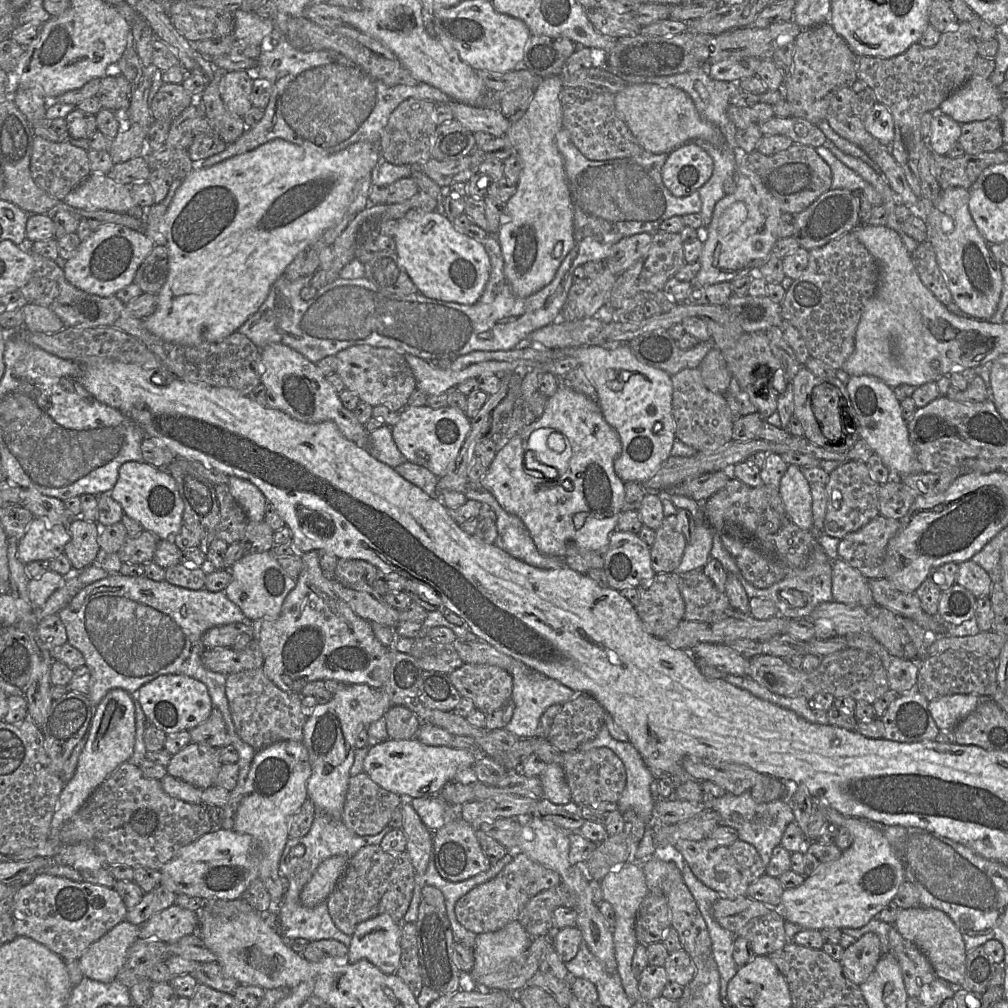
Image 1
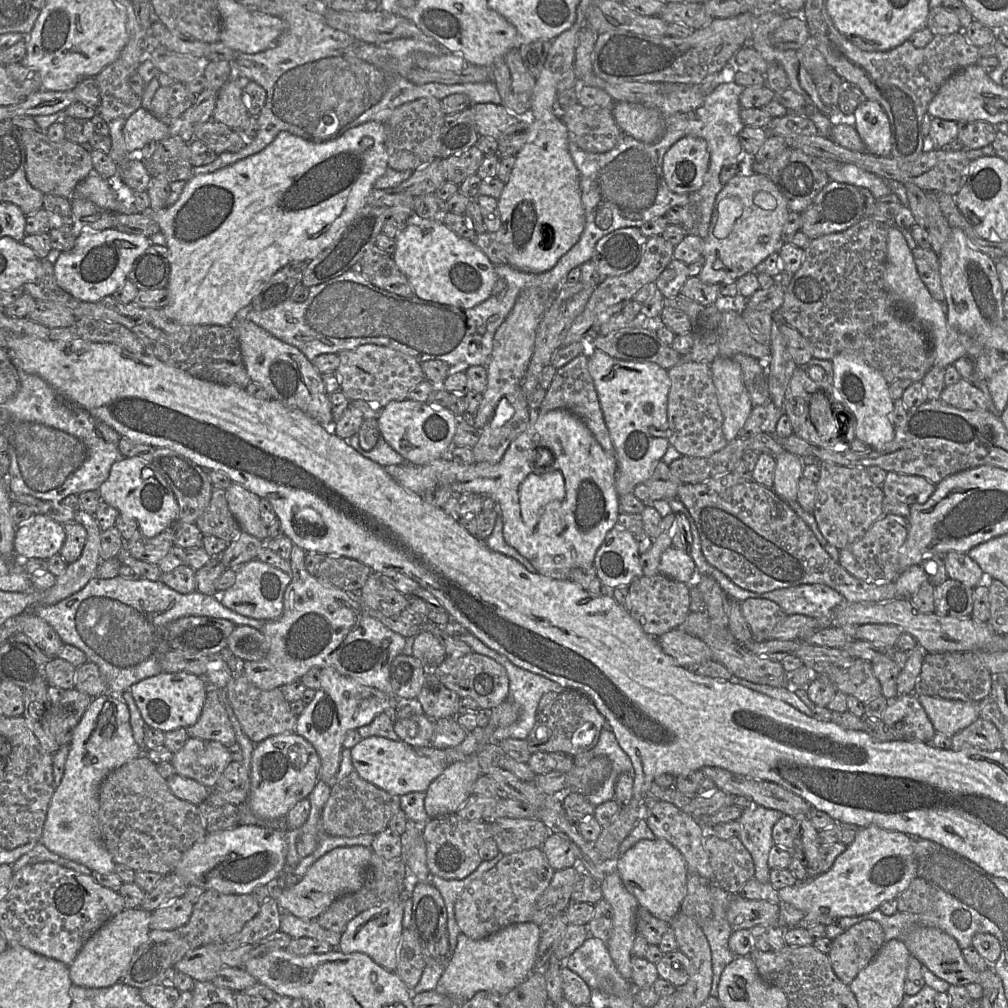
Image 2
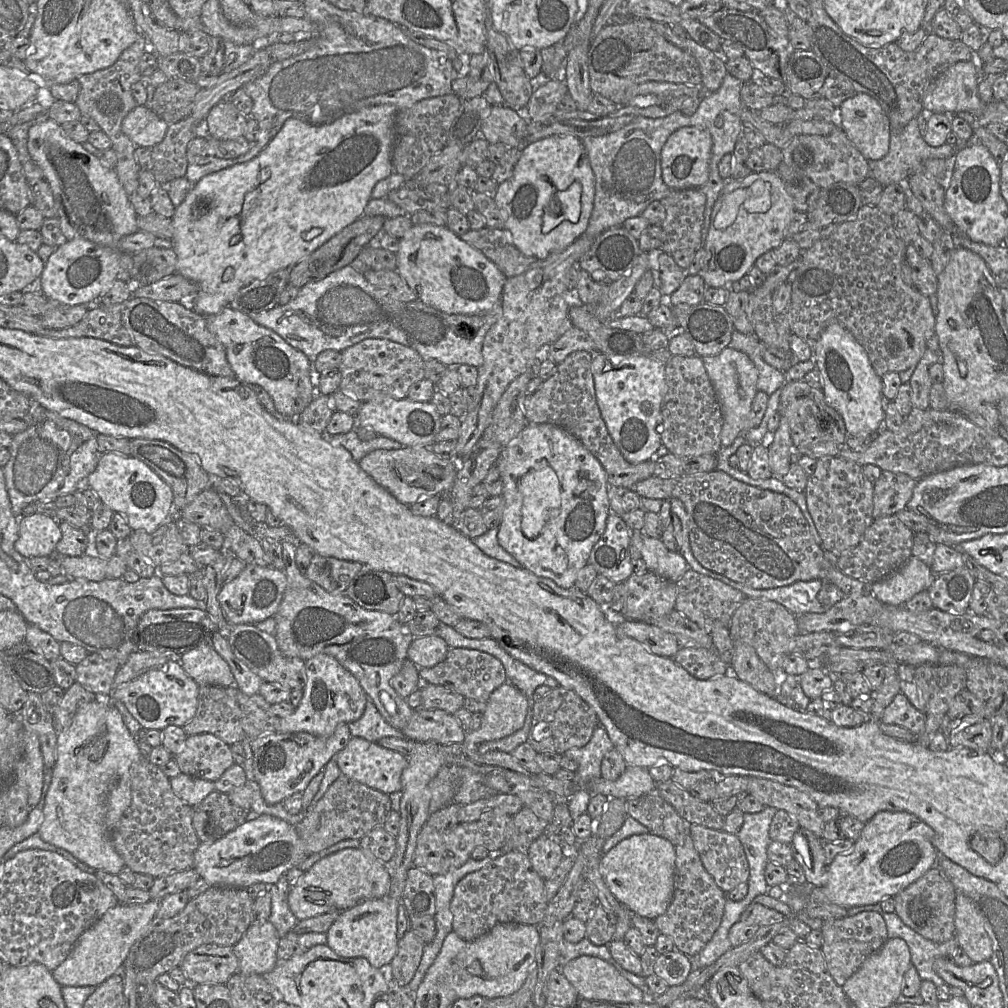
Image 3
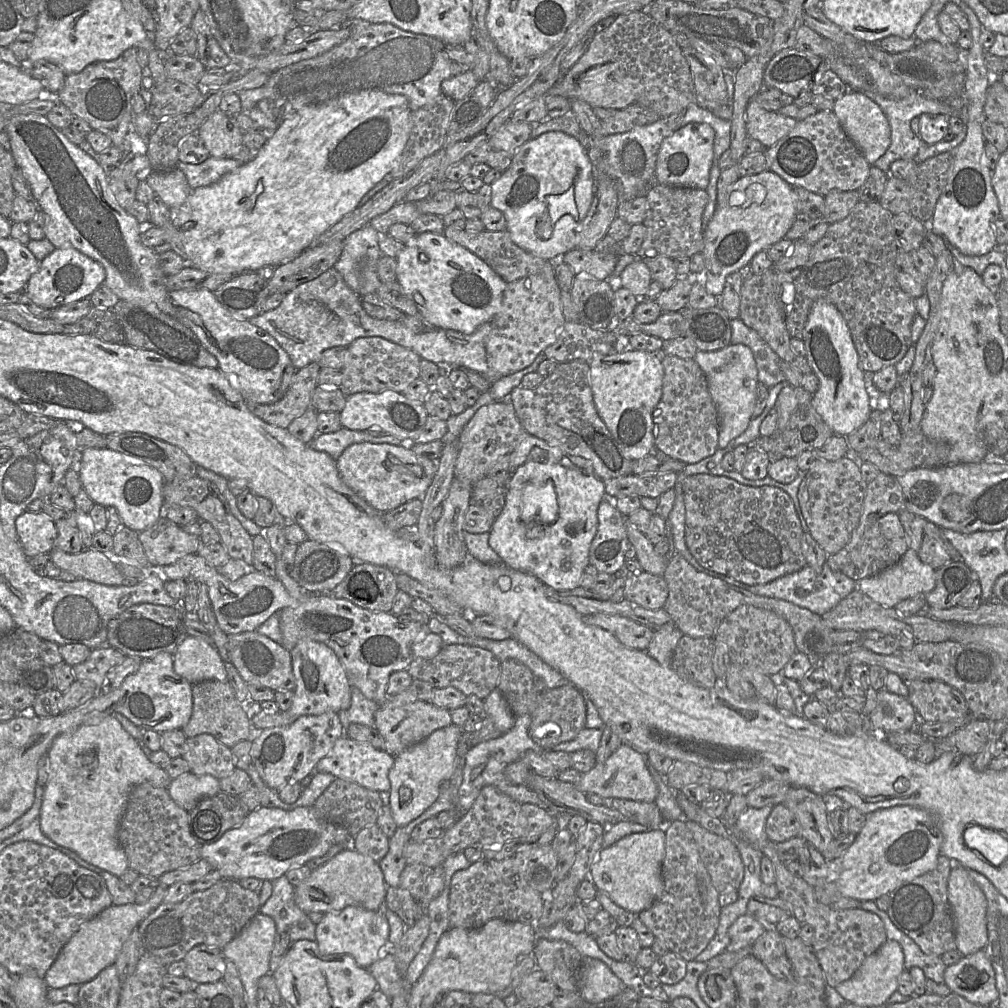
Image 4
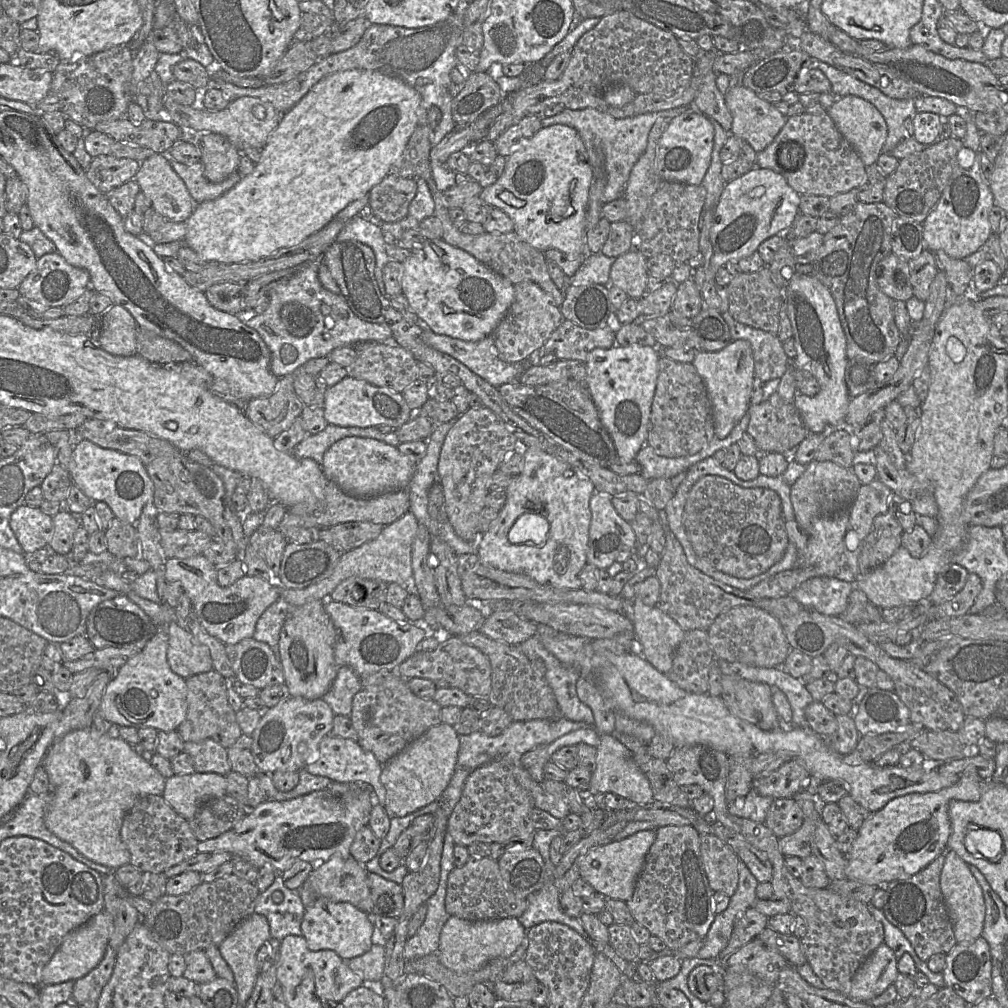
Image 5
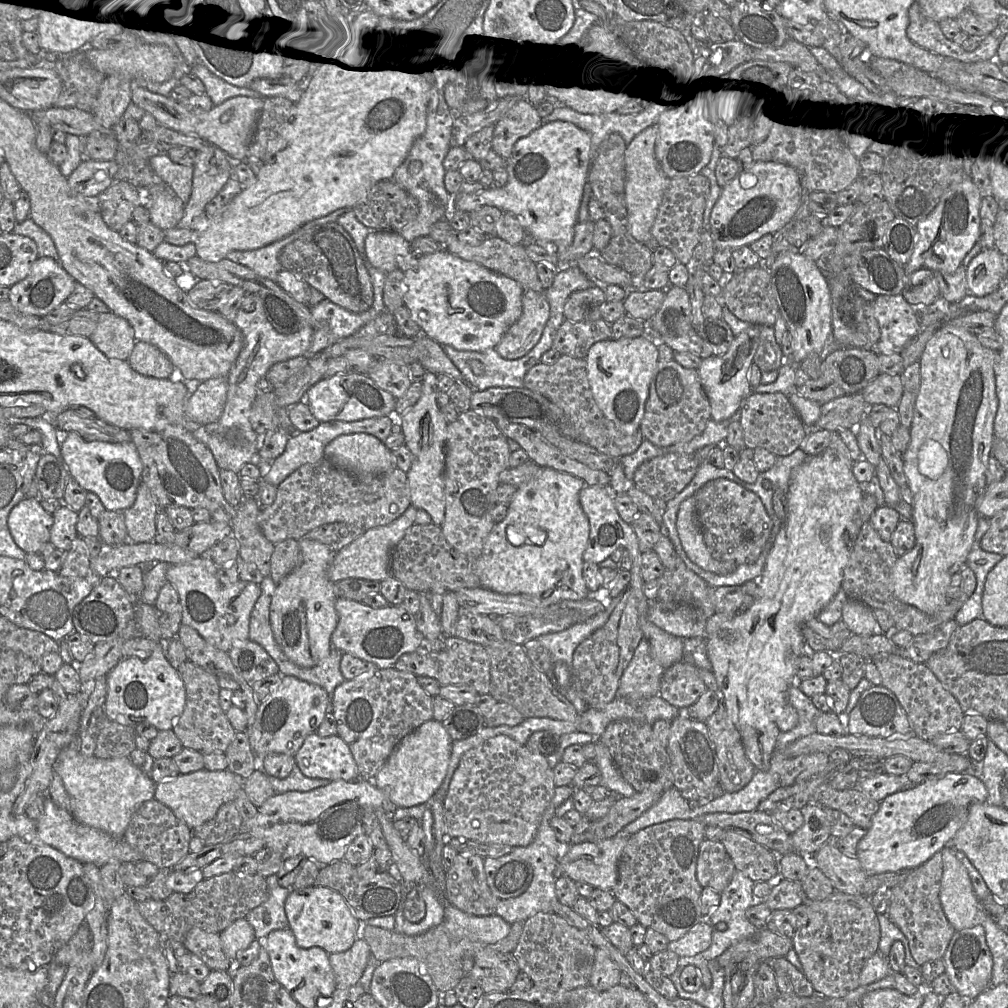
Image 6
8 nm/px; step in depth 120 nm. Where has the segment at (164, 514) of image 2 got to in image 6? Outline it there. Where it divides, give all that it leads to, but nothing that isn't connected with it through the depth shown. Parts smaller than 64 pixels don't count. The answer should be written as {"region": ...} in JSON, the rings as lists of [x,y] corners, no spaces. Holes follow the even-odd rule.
{"region":[[[68,432],[60,445],[61,456],[70,476],[86,492],[94,493],[106,510],[125,511],[135,501],[142,480],[142,462],[132,441],[109,443],[86,442],[75,432]]]}

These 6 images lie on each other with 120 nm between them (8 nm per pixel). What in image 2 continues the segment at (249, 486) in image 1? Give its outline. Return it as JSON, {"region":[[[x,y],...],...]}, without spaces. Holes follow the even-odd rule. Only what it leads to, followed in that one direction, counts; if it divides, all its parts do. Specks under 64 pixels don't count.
{"region":[[[232,482],[226,489],[226,497],[229,509],[241,531],[265,542],[270,539],[268,527],[260,518],[261,498],[259,496]]]}

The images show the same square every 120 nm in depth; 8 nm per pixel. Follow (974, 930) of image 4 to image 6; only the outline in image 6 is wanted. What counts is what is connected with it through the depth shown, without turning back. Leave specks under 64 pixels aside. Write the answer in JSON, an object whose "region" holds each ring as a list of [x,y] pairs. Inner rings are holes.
{"region":[[[948,845],[942,850],[943,872],[940,901],[945,916],[956,931],[975,926],[980,901],[975,895],[969,874]]]}

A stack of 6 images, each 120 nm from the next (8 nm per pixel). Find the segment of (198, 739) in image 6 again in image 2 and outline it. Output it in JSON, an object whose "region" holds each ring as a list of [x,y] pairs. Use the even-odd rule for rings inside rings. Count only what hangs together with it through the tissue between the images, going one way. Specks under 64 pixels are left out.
{"region":[[[207,690],[200,717],[186,732],[189,738],[217,741],[226,747],[236,743],[234,729],[220,700],[220,690]]]}

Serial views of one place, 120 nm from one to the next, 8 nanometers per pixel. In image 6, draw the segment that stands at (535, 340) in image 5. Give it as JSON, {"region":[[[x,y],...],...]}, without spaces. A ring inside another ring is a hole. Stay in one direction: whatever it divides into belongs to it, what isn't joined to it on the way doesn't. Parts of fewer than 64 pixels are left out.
{"region":[[[524,290],[522,314],[496,346],[500,356],[508,360],[525,356],[539,342],[549,316],[550,305],[544,293]]]}

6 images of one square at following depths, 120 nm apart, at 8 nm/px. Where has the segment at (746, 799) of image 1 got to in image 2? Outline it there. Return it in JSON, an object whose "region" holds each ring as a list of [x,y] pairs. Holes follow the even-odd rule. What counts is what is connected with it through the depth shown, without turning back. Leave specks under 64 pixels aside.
{"region":[[[752,804],[744,808],[742,816],[737,820],[741,826],[738,838],[751,854],[755,865],[754,878],[761,883],[770,882],[768,857],[774,845],[772,830],[783,815],[778,810]]]}

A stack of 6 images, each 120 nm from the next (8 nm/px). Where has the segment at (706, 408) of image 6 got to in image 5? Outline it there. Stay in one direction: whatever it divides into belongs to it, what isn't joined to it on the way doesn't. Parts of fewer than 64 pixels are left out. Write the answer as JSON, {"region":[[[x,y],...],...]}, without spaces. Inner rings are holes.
{"region":[[[666,356],[660,357],[646,443],[657,455],[675,458],[698,453],[714,437],[712,405],[693,363],[681,363]]]}

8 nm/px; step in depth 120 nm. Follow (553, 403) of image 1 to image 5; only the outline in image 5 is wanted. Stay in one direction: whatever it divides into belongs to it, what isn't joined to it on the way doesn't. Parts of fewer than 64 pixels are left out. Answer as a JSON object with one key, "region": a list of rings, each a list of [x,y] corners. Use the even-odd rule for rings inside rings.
{"region":[[[348,436],[328,448],[321,467],[327,479],[341,490],[355,497],[367,498],[408,487],[416,465],[417,462],[401,454],[395,446],[371,438]],[[528,447],[524,453],[523,470],[507,487],[505,505],[483,533],[477,555],[485,564],[506,572],[525,574],[545,586],[580,589],[580,573],[587,563],[590,499],[595,492],[592,481],[577,468],[539,448]]]}

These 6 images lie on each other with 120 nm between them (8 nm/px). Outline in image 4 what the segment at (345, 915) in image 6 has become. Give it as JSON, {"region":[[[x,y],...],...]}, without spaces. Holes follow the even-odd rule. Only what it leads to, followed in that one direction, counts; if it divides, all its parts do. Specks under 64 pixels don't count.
{"region":[[[348,906],[341,910],[330,911],[316,924],[316,943],[324,955],[350,955],[357,964],[367,968],[383,956],[389,946],[389,923],[380,912],[362,907]]]}

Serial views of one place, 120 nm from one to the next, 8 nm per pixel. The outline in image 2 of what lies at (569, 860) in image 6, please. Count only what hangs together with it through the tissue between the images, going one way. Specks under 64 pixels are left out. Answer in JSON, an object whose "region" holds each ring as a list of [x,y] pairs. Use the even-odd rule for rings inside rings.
{"region":[[[643,839],[615,860],[626,889],[655,917],[669,921],[679,913],[687,892],[688,867],[680,851],[663,839]]]}

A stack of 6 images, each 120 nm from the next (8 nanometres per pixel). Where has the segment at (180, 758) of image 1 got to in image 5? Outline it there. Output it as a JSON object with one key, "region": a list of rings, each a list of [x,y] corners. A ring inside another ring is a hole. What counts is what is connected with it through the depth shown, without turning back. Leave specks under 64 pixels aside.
{"region":[[[212,739],[184,742],[183,751],[192,757],[195,772],[227,776],[232,770],[227,749]]]}

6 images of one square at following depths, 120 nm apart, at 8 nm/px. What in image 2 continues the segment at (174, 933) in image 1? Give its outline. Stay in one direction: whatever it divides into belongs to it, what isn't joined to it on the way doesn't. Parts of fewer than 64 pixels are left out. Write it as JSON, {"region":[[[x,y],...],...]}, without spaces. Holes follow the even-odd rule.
{"region":[[[180,897],[152,912],[151,930],[175,930],[185,925],[192,914],[193,904]]]}

